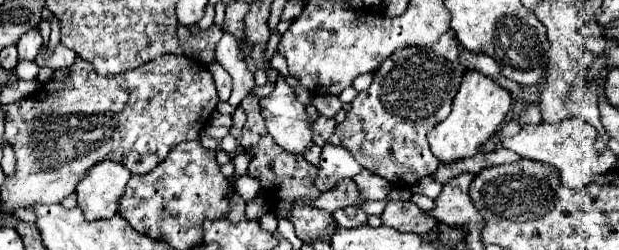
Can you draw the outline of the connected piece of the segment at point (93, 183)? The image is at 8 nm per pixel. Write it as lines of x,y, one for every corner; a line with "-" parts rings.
103,161
95,165
95,169
91,169
75,189
85,219
95,221
117,215
119,197
123,195
129,177
131,173
127,167
115,161

